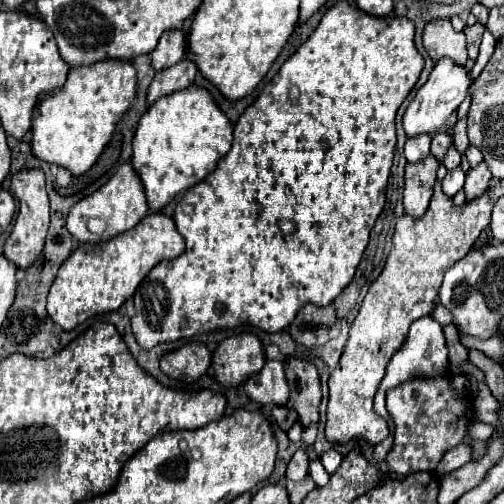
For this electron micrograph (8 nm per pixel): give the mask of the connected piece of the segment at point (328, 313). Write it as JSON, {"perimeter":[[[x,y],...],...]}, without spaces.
{"perimeter":[[[306,304],[298,310],[294,322],[290,324],[290,336],[306,348],[316,348],[330,340],[328,328],[336,322],[338,318],[336,318],[334,306],[318,308],[318,306]]]}

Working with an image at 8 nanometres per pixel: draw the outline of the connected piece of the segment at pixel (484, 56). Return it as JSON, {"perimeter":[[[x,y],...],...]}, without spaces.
{"perimeter":[[[486,29],[482,37],[478,58],[474,67],[469,72],[472,82],[478,78],[485,68],[490,56],[492,56],[495,50],[496,42],[497,40],[492,36],[491,32]]]}

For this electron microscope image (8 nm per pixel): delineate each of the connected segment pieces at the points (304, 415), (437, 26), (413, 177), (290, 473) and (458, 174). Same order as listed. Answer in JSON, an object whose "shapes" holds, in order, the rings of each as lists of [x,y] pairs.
{"shapes":[[[[288,360],[286,362],[286,378],[290,382],[290,400],[288,408],[294,408],[302,428],[310,422],[318,422],[318,406],[320,406],[320,376],[316,368],[306,360]]],[[[442,18],[430,20],[424,26],[422,44],[434,64],[440,58],[450,58],[458,66],[464,66],[468,62],[466,36],[464,36],[464,32],[456,32],[452,28],[450,20],[442,20]]],[[[428,154],[418,162],[406,164],[406,186],[404,186],[404,210],[406,214],[420,218],[432,198],[432,188],[436,184],[436,170],[440,162]]],[[[298,448],[286,468],[286,478],[288,480],[304,480],[308,476],[308,464],[310,464],[310,458],[308,458],[306,448]]],[[[458,166],[458,168],[454,168],[454,170],[450,170],[446,176],[444,176],[444,180],[442,180],[442,188],[444,188],[444,192],[448,194],[448,196],[454,196],[462,186],[464,186],[464,170]]]]}

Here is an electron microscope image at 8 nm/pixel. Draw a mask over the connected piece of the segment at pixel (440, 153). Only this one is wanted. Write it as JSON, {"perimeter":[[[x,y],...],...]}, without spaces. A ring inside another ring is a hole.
{"perimeter":[[[438,132],[438,134],[434,134],[434,138],[432,138],[432,154],[438,158],[438,160],[442,160],[444,158],[444,150],[448,150],[452,146],[452,138],[446,134],[446,132]]]}

